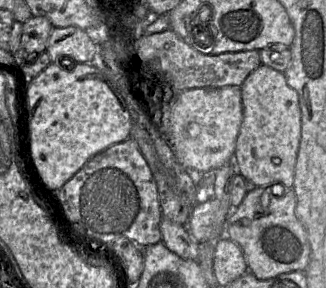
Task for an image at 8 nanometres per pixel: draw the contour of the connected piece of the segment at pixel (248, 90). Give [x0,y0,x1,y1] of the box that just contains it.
[234,63,301,189]

